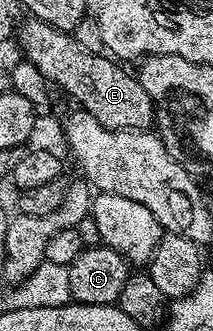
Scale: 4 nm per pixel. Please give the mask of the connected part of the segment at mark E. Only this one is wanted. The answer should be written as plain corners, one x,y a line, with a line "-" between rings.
27,16
18,23
17,39
19,46
23,49
22,57
26,61
37,66
37,71
47,79
48,83
60,86
67,94
76,98
78,105
88,110
105,128
110,130
147,130
155,121
157,113
156,103
145,92
145,88
139,82
134,73
122,70
120,63
114,57
103,52
96,52
85,48
85,44
79,44
74,33
66,30
58,30
41,20

